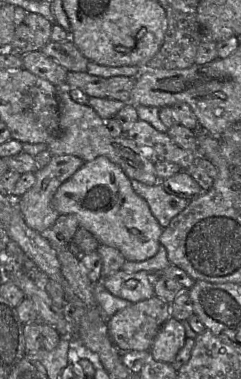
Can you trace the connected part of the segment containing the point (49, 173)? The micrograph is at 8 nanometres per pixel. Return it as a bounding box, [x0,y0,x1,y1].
[18,155,85,232]

